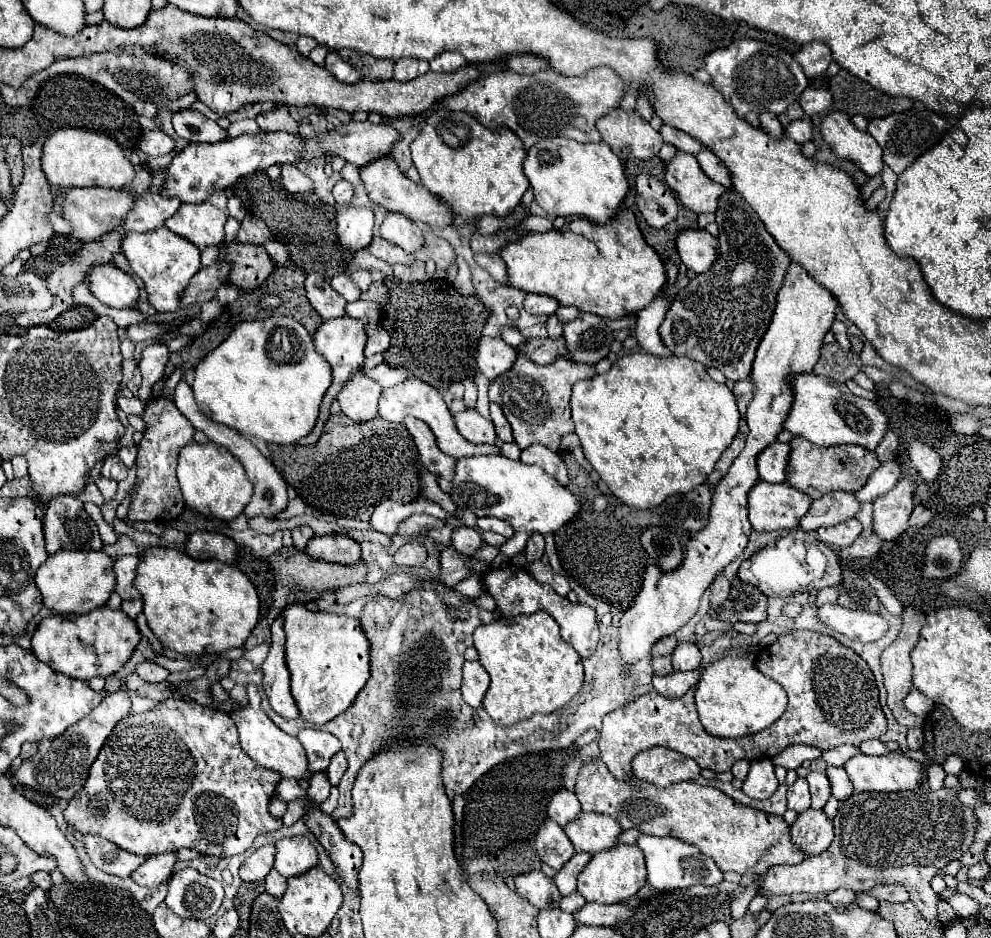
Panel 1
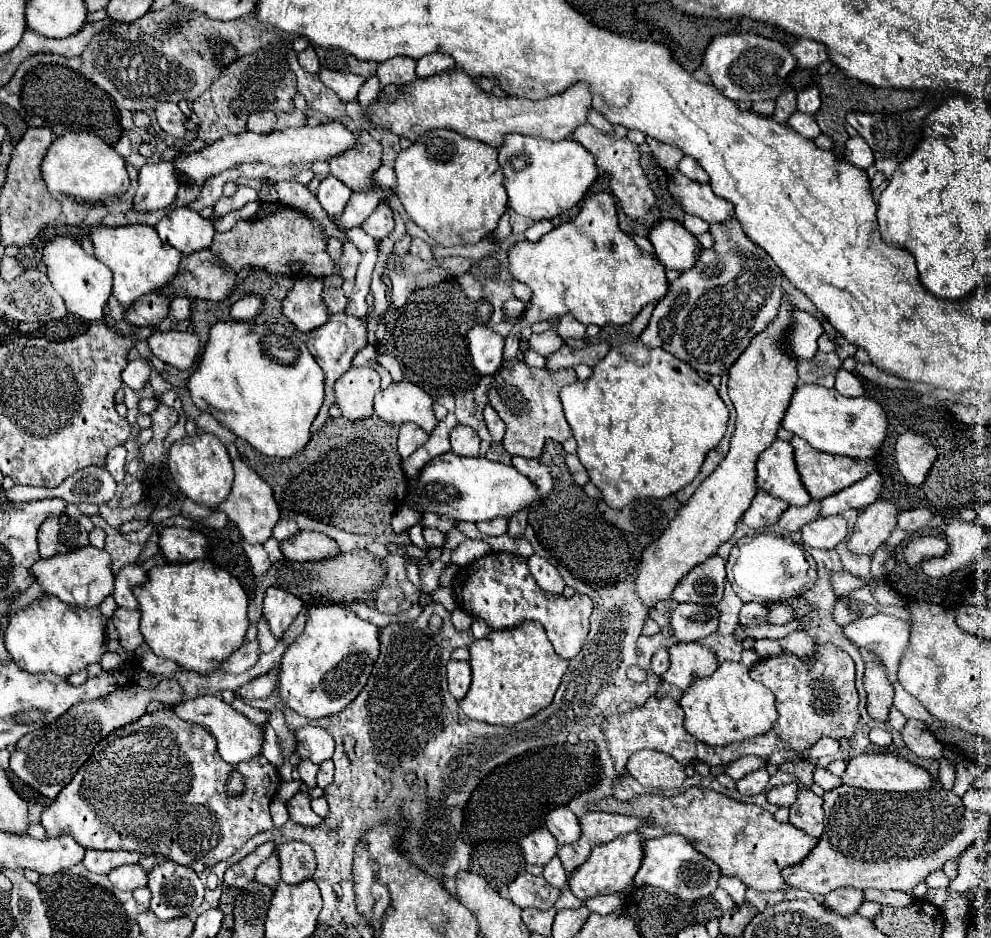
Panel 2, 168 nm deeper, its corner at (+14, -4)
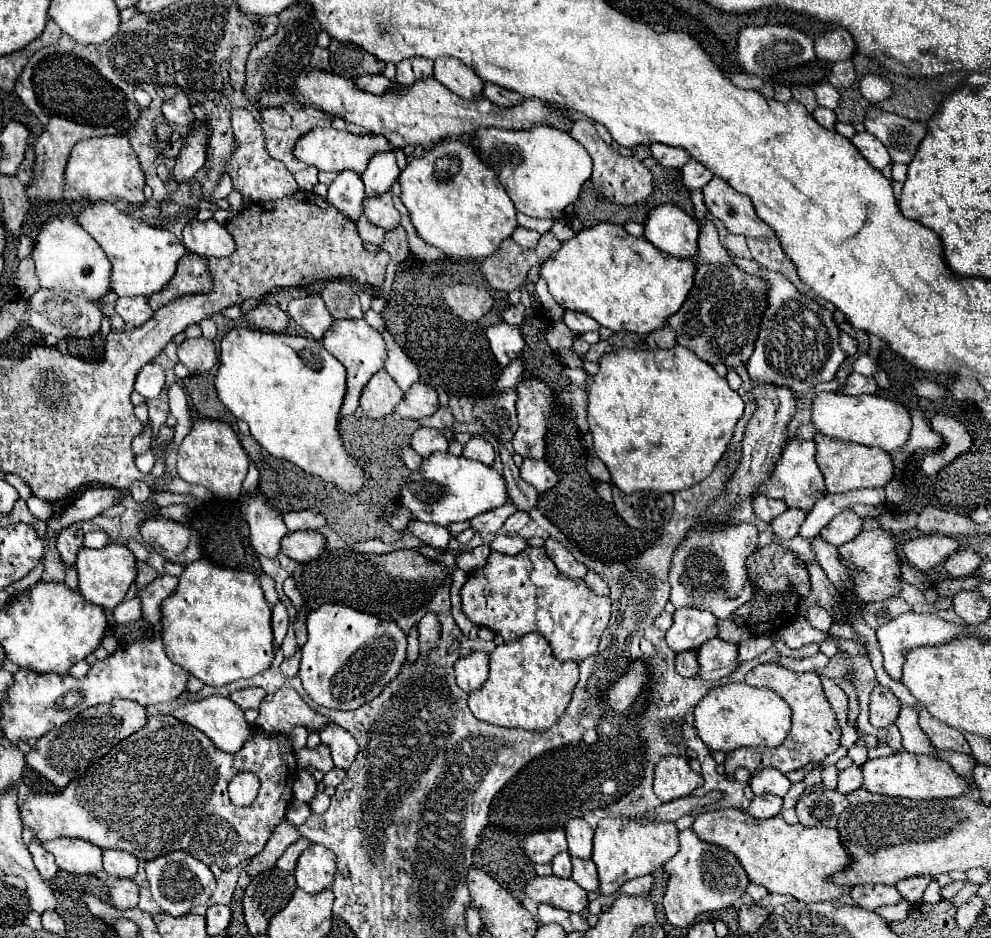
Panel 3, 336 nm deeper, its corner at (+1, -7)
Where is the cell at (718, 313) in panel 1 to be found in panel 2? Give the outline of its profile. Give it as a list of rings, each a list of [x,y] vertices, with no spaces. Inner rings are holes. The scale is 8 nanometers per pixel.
[[[736,219],[710,225],[710,233],[714,237],[714,247],[702,251],[696,265],[684,271],[670,285],[666,297],[660,299],[654,307],[650,323],[646,331],[640,335],[640,339],[646,347],[662,347],[678,359],[690,363],[696,371],[708,375],[724,375],[728,373],[730,365],[738,359],[738,355],[750,345],[752,337],[764,331],[776,317],[782,301],[782,273],[776,267],[776,263],[770,261],[768,253],[764,253],[764,249],[758,249],[758,245],[746,237]]]

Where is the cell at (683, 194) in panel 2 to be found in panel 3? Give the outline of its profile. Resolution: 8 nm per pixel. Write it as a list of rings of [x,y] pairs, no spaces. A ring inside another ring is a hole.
[[[715,176],[703,188],[703,200],[707,210],[715,218],[719,218],[731,234],[743,234],[753,238],[773,238],[773,232],[769,232],[769,226],[765,226],[757,218],[749,196],[739,194],[719,176]]]

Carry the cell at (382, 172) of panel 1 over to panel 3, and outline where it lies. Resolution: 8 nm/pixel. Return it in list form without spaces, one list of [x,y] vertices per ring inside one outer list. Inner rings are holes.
[[[315,128],[309,134],[305,134],[303,138],[297,140],[295,144],[295,156],[299,160],[303,160],[309,166],[315,166],[319,170],[325,172],[343,172],[343,170],[353,170],[357,174],[363,174],[369,158],[373,158],[375,154],[383,154],[383,152],[391,152],[393,146],[389,140],[385,140],[385,136],[377,136],[377,134],[363,134],[363,136],[355,136],[349,132],[339,132],[335,128]]]

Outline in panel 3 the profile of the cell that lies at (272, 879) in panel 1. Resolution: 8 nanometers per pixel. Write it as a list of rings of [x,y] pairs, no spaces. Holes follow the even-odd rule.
[[[297,840],[279,860],[277,860],[277,868],[285,874],[293,874],[295,866],[297,866],[297,858],[301,856],[301,852],[309,846],[309,840]]]

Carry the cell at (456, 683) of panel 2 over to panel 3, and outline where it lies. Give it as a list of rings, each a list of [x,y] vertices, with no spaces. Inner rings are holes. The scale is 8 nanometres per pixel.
[[[473,652],[467,658],[459,658],[455,664],[457,684],[467,694],[479,690],[485,684],[487,672],[489,672],[489,656],[483,652]]]

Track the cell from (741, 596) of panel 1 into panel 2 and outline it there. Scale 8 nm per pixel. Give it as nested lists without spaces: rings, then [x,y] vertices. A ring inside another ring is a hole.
[[[680,603],[670,613],[670,633],[678,641],[700,641],[718,629],[716,607]]]

